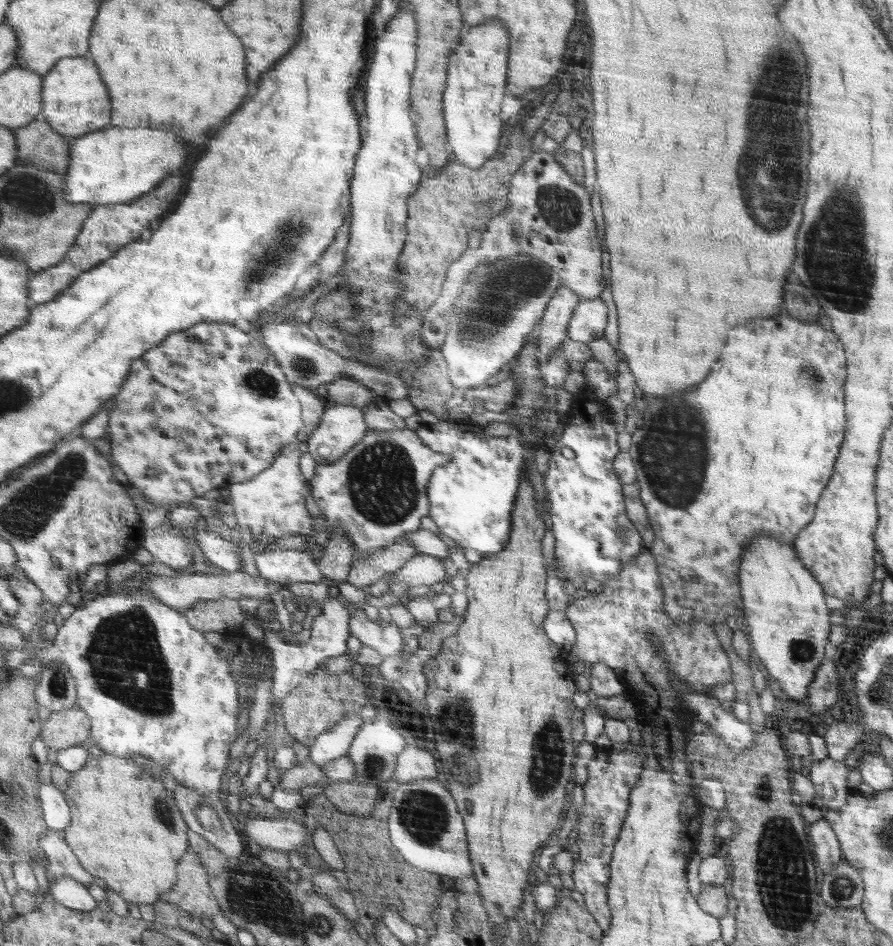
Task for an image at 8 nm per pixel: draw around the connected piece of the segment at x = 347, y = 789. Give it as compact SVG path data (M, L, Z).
M342 780L325 784L326 799L333 802L341 811L350 812L358 818L369 816L375 810L381 786L369 784L362 786L356 780Z

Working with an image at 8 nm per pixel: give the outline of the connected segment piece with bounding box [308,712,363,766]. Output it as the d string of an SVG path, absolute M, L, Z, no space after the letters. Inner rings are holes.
M350 712L337 722L332 729L319 734L309 746L308 758L316 765L322 766L335 758L347 754L355 734L362 726L362 719L358 713Z

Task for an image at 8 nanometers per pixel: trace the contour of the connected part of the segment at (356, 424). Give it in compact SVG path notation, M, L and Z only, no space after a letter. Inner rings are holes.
M330 405L319 427L308 438L307 450L317 464L332 464L360 443L368 427L362 410L345 405Z

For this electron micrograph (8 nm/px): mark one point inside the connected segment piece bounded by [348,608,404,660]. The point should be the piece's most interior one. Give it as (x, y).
(385, 638)

